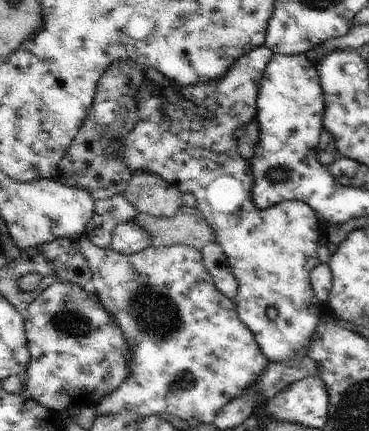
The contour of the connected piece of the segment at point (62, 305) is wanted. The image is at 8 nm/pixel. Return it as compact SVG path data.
M60 281L44 289L24 311L26 337L30 352L30 361L23 378L24 391L40 405L55 412L61 410L95 406L116 391L128 377L130 367L128 361L132 357L130 345L122 335L114 317L104 309L100 299L94 293L86 291L84 287Z

